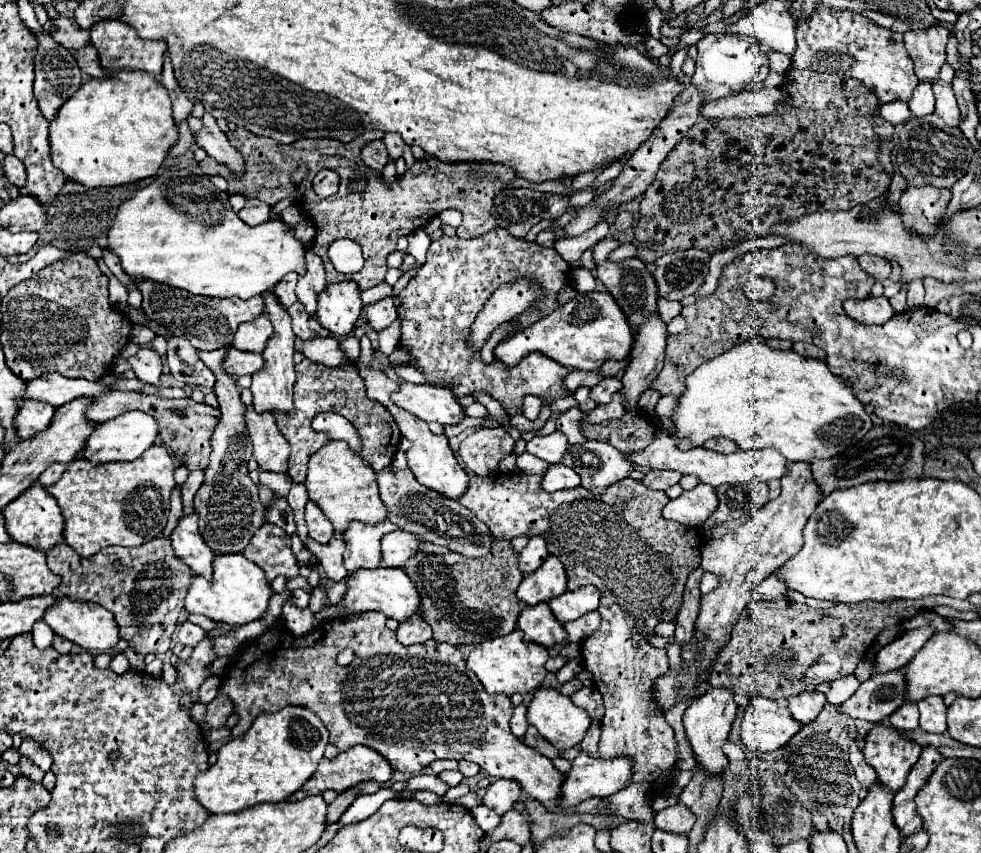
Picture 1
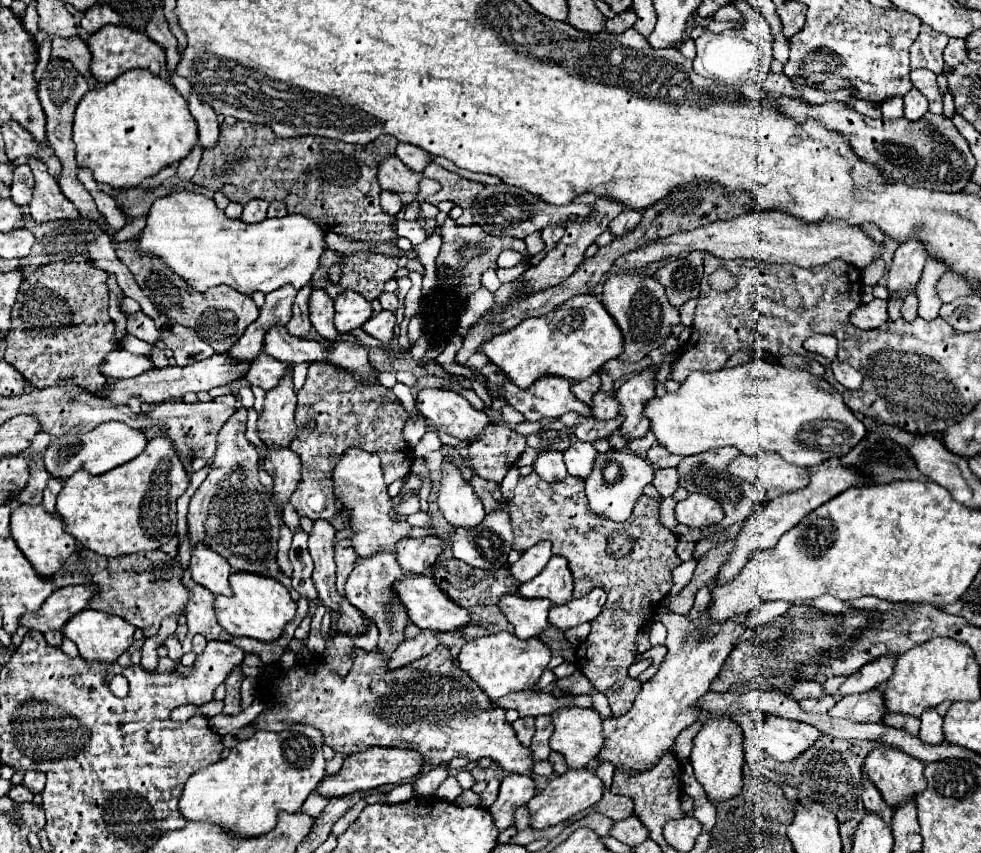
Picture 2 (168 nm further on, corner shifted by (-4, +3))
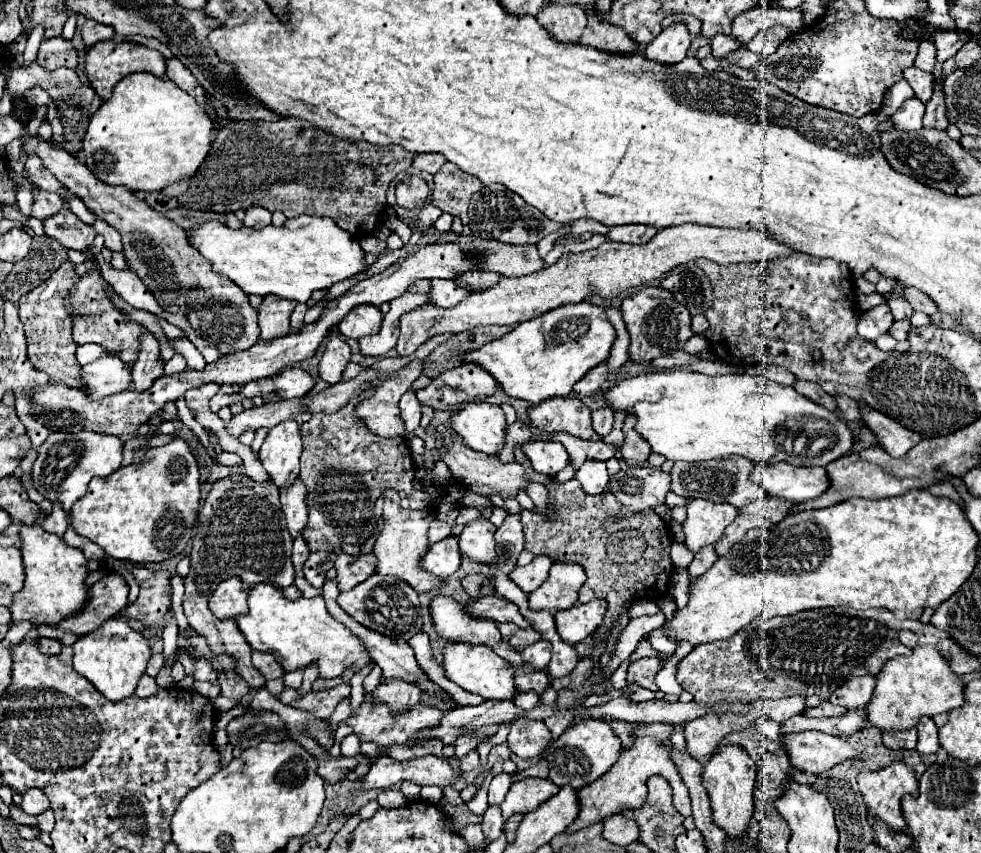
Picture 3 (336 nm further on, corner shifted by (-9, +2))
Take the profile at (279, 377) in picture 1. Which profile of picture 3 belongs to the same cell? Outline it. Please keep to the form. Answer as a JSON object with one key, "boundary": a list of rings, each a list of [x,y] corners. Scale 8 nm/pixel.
{"boundary":[[[290,419],[270,429],[258,453],[270,483],[274,483],[278,489],[290,487],[300,473],[298,465],[300,453],[302,453],[302,441],[300,441],[298,423]]]}

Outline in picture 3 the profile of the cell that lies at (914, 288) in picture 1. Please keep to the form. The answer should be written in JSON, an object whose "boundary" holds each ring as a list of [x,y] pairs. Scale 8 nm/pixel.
{"boundary":[[[896,321],[890,329],[890,335],[896,339],[896,341],[902,341],[908,337],[908,329],[910,329],[910,321]]]}

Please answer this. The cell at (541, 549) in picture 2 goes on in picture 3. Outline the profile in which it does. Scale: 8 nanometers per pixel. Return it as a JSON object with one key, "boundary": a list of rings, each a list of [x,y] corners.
{"boundary":[[[536,555],[530,565],[526,567],[514,567],[508,575],[524,593],[532,593],[542,585],[542,581],[548,577],[548,571],[552,567],[552,559],[546,555]]]}

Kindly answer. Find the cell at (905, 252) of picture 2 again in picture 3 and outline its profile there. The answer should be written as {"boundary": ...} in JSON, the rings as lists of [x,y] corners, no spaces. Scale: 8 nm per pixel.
{"boundary":[[[892,297],[892,299],[888,301],[888,307],[892,309],[892,315],[894,315],[896,321],[910,319],[910,315],[912,315],[912,307],[910,307],[910,303],[904,301],[904,299],[900,299],[900,297]]]}

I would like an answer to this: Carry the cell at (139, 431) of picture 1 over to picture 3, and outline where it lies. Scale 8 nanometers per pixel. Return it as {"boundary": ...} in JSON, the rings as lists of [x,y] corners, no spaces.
{"boundary":[[[56,431],[50,433],[48,439],[40,445],[38,449],[38,459],[34,461],[32,469],[30,469],[30,477],[32,477],[32,485],[34,489],[46,497],[52,503],[60,503],[66,517],[68,517],[68,531],[64,535],[64,541],[70,547],[80,547],[88,559],[104,559],[104,551],[90,543],[88,539],[80,537],[74,529],[72,529],[72,519],[70,519],[70,509],[72,505],[82,497],[82,493],[86,493],[90,479],[96,477],[106,477],[110,473],[114,473],[116,469],[120,469],[122,463],[122,441],[114,435],[100,435],[100,433],[92,433],[92,431],[82,431],[82,433],[66,433],[66,431]]]}

